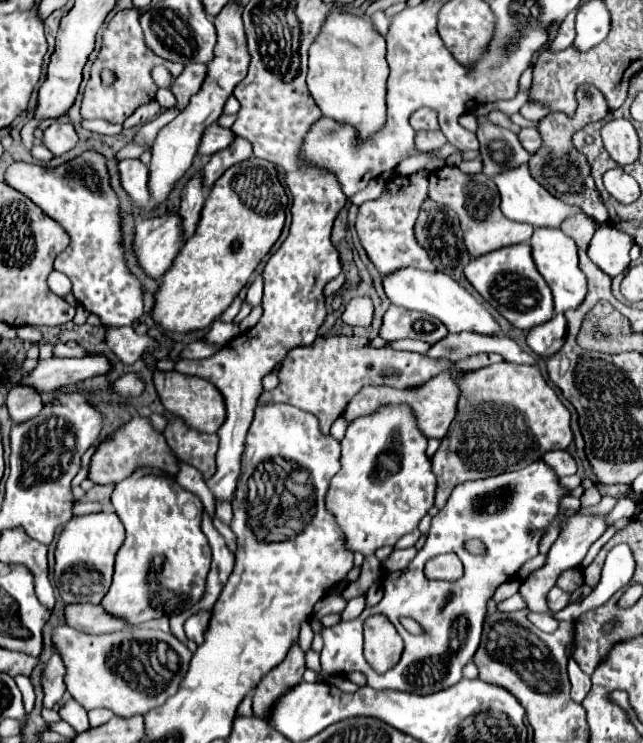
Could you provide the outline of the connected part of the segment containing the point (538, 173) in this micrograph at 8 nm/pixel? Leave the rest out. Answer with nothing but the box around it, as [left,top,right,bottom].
[530,87,608,221]

